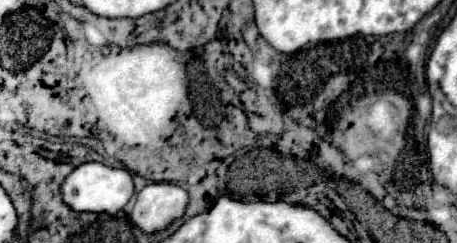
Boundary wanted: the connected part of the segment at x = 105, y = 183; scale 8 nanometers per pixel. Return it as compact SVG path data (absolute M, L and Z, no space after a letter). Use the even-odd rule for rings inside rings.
M81 163L63 181L63 203L73 211L93 211L93 213L117 213L133 195L133 181L125 169L107 167L103 163Z

